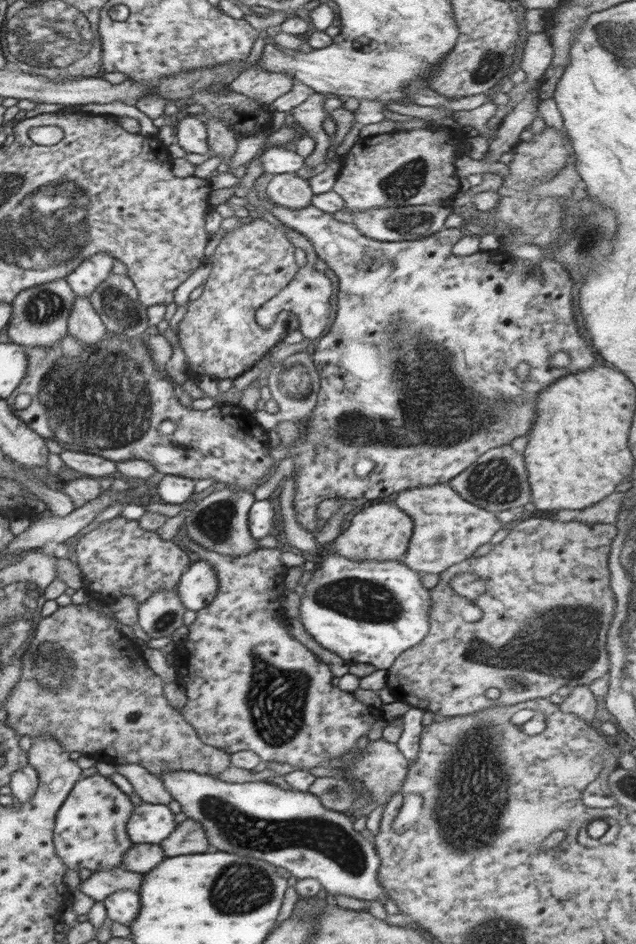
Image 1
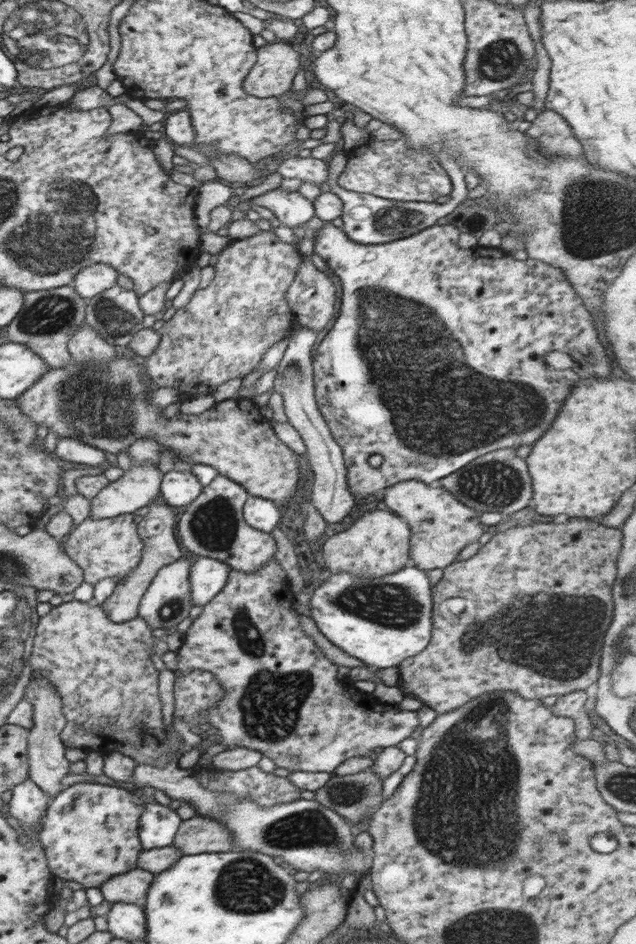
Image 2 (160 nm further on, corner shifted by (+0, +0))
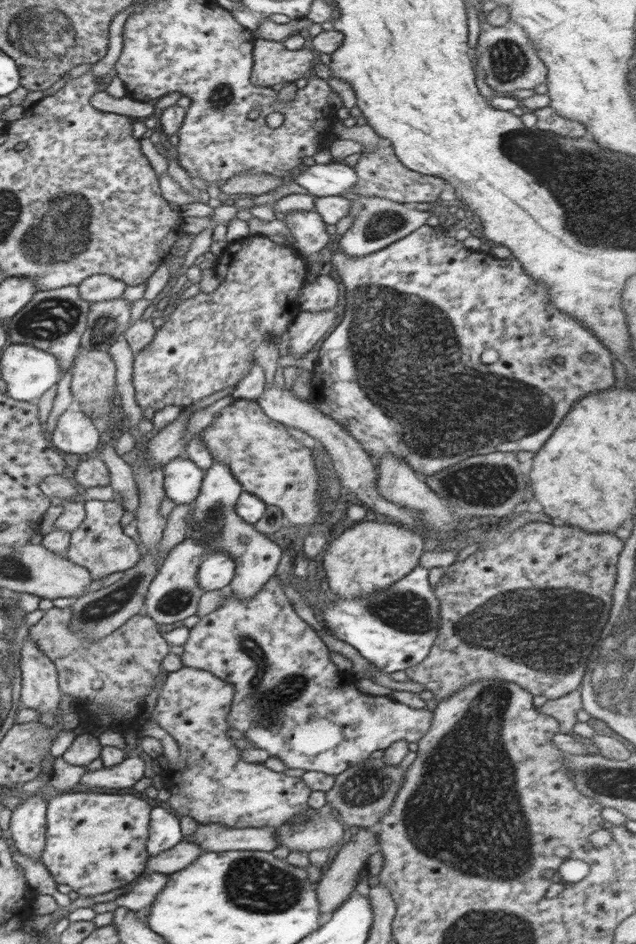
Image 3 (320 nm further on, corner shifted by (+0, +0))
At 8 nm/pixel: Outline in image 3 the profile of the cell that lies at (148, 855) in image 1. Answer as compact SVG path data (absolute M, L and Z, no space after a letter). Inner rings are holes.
M180 842L178 846L159 852L156 856L149 856L145 871L148 874L160 873L172 876L174 873L190 866L202 854L203 848L198 844Z

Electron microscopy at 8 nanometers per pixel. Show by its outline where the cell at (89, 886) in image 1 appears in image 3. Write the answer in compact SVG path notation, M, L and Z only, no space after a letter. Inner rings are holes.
M150 873L138 883L130 887L128 893L120 895L115 899L119 907L126 907L133 911L139 911L150 907L154 898L162 892L162 888L168 884L170 876L160 873Z

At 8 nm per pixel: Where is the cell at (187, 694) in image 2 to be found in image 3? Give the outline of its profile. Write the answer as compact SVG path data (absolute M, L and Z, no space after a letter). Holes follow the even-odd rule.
M182 667L169 672L159 692L155 709L151 713L152 721L172 735L180 748L180 762L176 768L168 768L160 777L160 785L172 793L169 804L180 815L192 817L198 823L220 823L236 829L248 827L282 826L299 812L305 812L309 805L311 790L301 777L287 776L283 772L273 772L260 764L250 764L242 760L241 750L236 748L234 740L226 734L228 715L234 696L234 687L214 676L214 673L197 668Z

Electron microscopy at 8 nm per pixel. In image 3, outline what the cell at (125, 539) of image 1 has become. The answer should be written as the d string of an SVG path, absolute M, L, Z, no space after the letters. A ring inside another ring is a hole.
M87 500L84 502L84 508L86 517L81 526L71 533L65 558L87 568L93 580L104 579L109 574L134 567L139 562L140 554L136 542L124 534L120 524L124 507L114 500Z

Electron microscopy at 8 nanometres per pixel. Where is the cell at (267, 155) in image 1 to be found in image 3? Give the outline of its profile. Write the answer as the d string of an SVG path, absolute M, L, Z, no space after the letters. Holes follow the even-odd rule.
M341 163L315 164L300 168L291 179L316 197L346 194L358 180L354 167Z

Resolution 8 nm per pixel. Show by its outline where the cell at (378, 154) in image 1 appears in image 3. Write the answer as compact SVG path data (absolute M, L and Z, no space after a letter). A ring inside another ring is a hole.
M385 142L381 143L374 152L362 151L360 159L358 159L358 162L353 167L358 180L350 192L362 196L387 198L400 204L432 202L435 200L440 202L440 192L448 187L441 178L420 174L402 164L402 161L396 156L393 147Z

